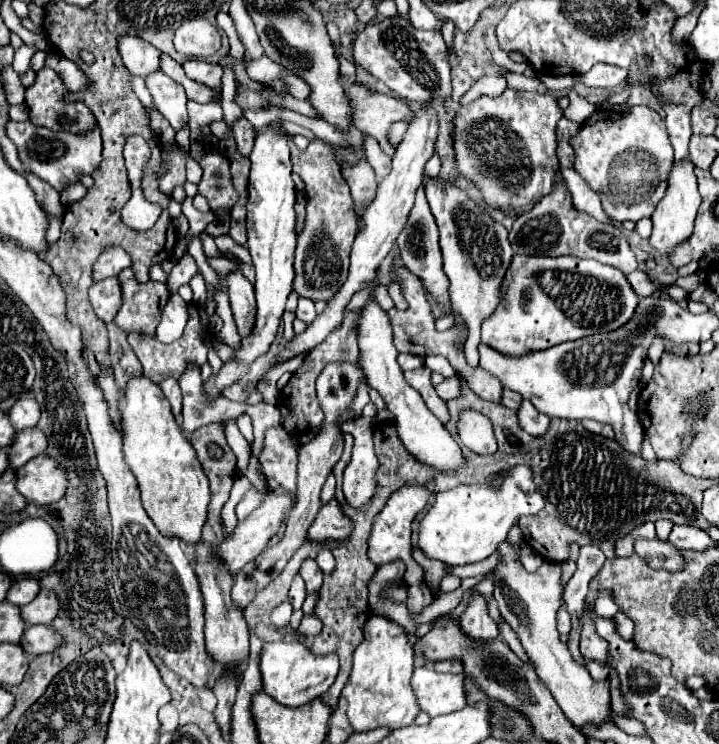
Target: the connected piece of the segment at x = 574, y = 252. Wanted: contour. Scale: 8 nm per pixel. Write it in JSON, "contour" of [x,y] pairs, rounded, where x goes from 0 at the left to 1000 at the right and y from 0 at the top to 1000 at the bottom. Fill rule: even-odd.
{"contour":[[[782,231],[773,234],[773,247],[762,263],[743,274],[737,285],[729,285],[715,296],[709,309],[709,328],[715,341],[734,341],[734,344],[782,344],[793,341],[801,347],[826,347],[832,352],[848,355],[862,360],[868,368],[876,368],[887,360],[885,344],[860,304],[837,301],[826,296],[821,288],[807,285],[796,274],[796,263],[782,242]]]}

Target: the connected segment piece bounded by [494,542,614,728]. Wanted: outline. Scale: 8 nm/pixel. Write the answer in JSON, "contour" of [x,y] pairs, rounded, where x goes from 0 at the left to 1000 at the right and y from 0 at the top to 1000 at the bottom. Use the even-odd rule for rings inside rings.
{"contour":[[[698,728],[693,737],[701,750],[698,758],[690,761],[687,801],[701,836],[720,852],[720,860],[726,863],[751,914],[762,922],[771,941],[782,952],[784,962],[801,978],[818,973],[834,976],[840,970],[854,973],[848,960],[846,914],[826,914],[821,903],[796,884],[790,868],[779,860],[779,852],[773,847],[773,825],[782,815],[782,793],[784,793],[779,780],[782,777],[779,758],[757,755],[743,772],[734,772],[718,747],[718,739],[707,728]]]}

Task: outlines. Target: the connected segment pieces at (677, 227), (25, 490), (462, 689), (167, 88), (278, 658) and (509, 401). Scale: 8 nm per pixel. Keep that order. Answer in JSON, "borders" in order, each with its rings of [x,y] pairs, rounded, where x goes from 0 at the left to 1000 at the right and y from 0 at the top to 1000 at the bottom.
{"borders":[[[[943,215],[937,218],[932,234],[929,234],[929,253],[924,266],[915,272],[910,288],[907,288],[907,298],[910,298],[910,312],[904,317],[904,328],[921,339],[929,341],[937,331],[943,331],[943,325],[954,323],[965,306],[965,293],[974,277],[974,261],[968,253],[968,237],[965,237],[965,220],[962,215]]],[[[61,610],[22,632],[22,659],[45,677],[61,680],[81,675],[92,661],[89,629]]],[[[581,895],[573,909],[573,925],[581,949],[598,962],[626,960],[651,949],[645,906],[612,906],[601,898]]],[[[211,97],[200,105],[203,118],[214,134],[214,145],[239,167],[242,175],[250,175],[261,164],[259,151],[259,126],[256,118],[236,108],[228,97]]],[[[414,860],[412,863],[373,863],[364,871],[362,901],[364,901],[367,930],[376,933],[389,946],[409,952],[409,949],[434,944],[465,919],[465,911],[470,906],[470,882],[465,879],[439,882],[431,871],[426,871]]],[[[701,522],[698,524],[698,538],[695,538],[701,546],[707,546],[707,548],[720,548],[723,546],[723,530],[720,527],[712,527],[712,524],[707,524],[707,522]]]]}

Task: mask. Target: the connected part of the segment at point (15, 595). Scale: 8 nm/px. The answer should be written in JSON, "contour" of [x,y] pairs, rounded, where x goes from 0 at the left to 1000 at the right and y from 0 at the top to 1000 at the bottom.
{"contour":[[[28,777],[11,793],[8,806],[22,815],[36,815],[36,809],[45,809],[53,796],[56,796],[56,788],[50,777]]]}

